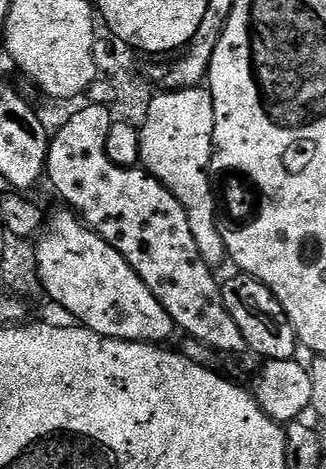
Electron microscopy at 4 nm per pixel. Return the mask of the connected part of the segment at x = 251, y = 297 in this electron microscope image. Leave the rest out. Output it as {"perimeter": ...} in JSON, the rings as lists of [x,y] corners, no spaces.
{"perimeter":[[[234,273],[227,283],[221,284],[224,305],[228,313],[232,313],[232,321],[240,325],[240,333],[244,333],[247,348],[263,360],[293,359],[300,351],[298,334],[294,332],[292,321],[284,313],[280,301],[258,279],[250,275]]]}

